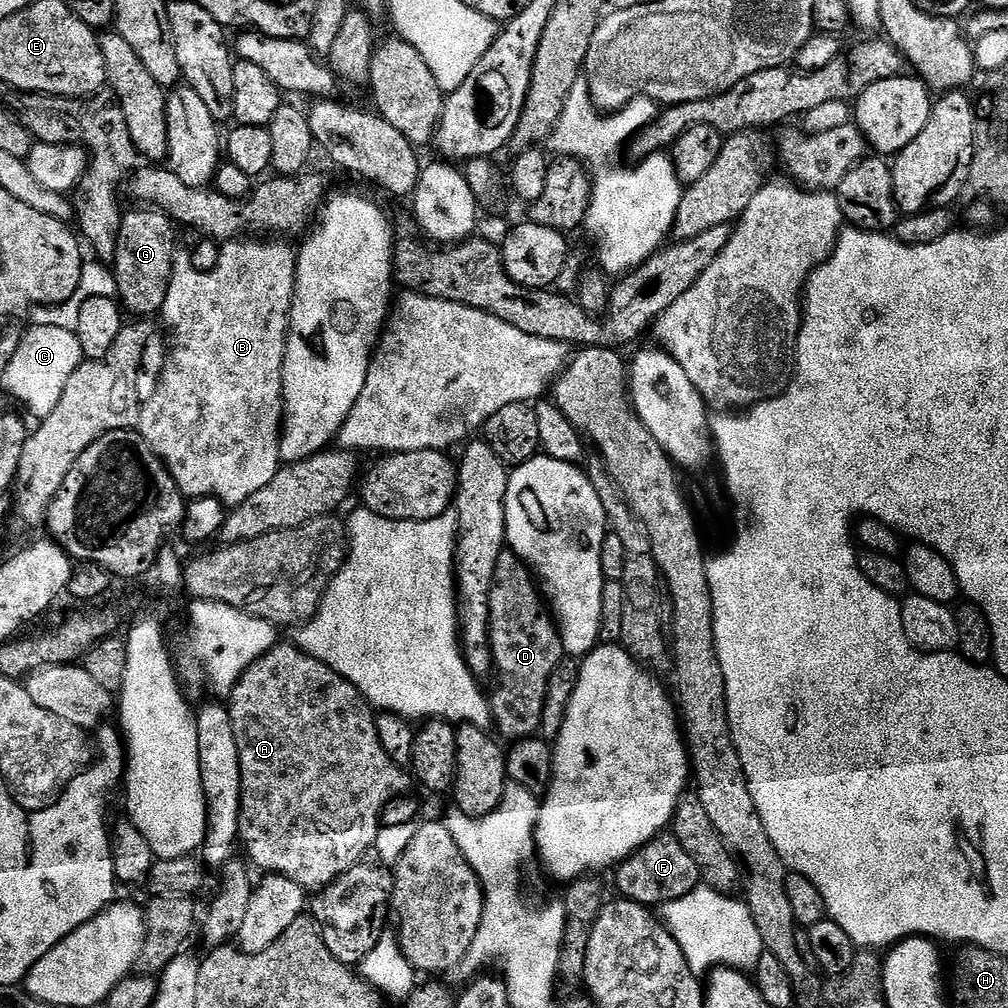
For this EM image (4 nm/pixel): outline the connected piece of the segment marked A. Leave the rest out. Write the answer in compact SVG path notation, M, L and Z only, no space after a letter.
M278 642L253 662L232 687L232 692L226 697L226 707L230 722L233 723L234 739L238 744L241 767L241 814L238 840L242 846L244 843L245 854L243 855L250 861L253 869L261 868L261 873L285 876L290 878L290 882L298 882L298 886L306 890L319 890L327 884L334 883L342 874L346 874L346 870L350 870L350 866L354 866L362 857L373 851L376 836L382 827L380 815L386 802L390 802L395 796L405 795L409 791L409 773L396 765L390 758L390 754L382 750L382 742L378 742L377 713L368 703L368 699L354 685L346 682L346 678L342 678L341 672L335 672L330 666L318 662L318 658L306 654L292 642L288 644Z

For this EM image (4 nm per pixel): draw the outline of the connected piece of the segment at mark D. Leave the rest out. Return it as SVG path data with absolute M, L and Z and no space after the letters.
M505 550L498 554L498 566L494 570L494 582L488 595L488 613L496 680L492 692L490 688L495 731L509 736L512 742L535 737L546 710L550 678L566 658L566 653L564 643L560 641L560 629L553 613L546 607L537 577L514 551Z

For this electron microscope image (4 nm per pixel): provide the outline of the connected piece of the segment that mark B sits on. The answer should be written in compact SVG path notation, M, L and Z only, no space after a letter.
M241 238L225 243L220 250L218 266L212 272L194 270L191 249L177 245L172 259L172 277L170 286L166 290L166 302L162 309L164 324L172 331L176 345L172 353L164 360L164 369L160 372L160 381L152 392L152 397L143 401L140 409L138 431L150 450L167 466L174 482L180 487L185 497L213 496L225 506L235 506L246 502L250 494L262 490L270 478L282 467L280 458L280 433L284 422L284 355L288 345L288 314L292 310L292 291L296 285L296 257L295 247L291 248L289 241L284 238Z

